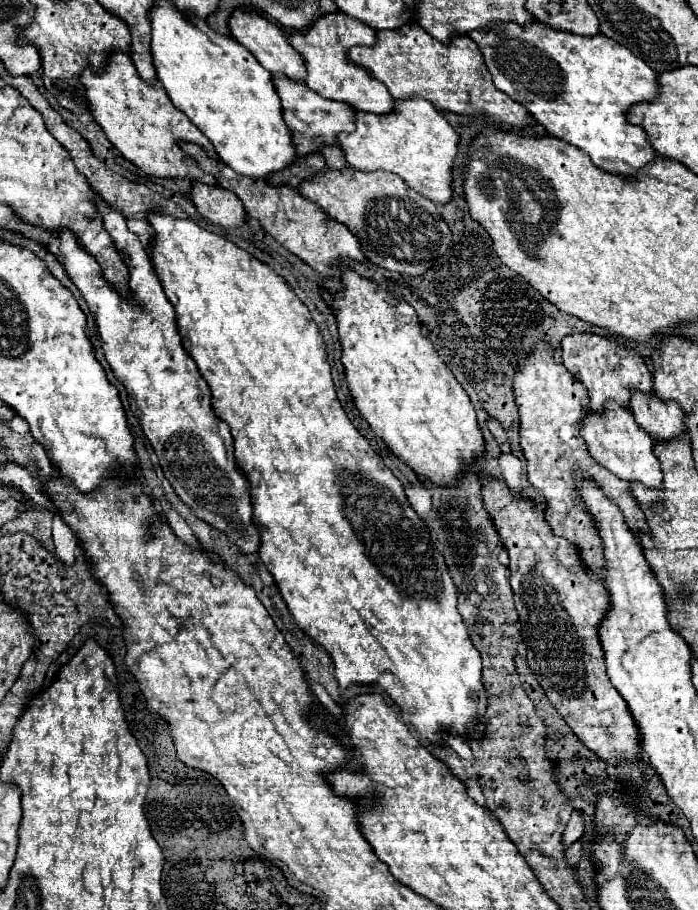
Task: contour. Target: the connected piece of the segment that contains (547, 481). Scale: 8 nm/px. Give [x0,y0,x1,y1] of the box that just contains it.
[513,343,649,581]

